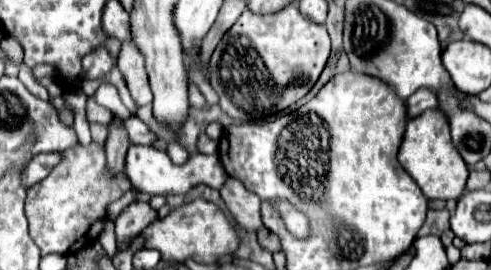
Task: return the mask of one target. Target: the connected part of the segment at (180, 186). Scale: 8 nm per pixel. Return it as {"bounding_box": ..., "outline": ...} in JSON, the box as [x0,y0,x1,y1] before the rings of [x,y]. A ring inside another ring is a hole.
{"bounding_box":[125,145,227,195],"outline":[[[133,145],[129,147],[127,161],[125,161],[125,173],[133,185],[135,191],[147,193],[147,195],[187,195],[197,185],[207,185],[213,189],[221,189],[223,177],[227,177],[221,161],[217,155],[203,155],[195,153],[189,157],[185,165],[175,165],[165,151],[159,151],[155,147],[147,145]]]}

